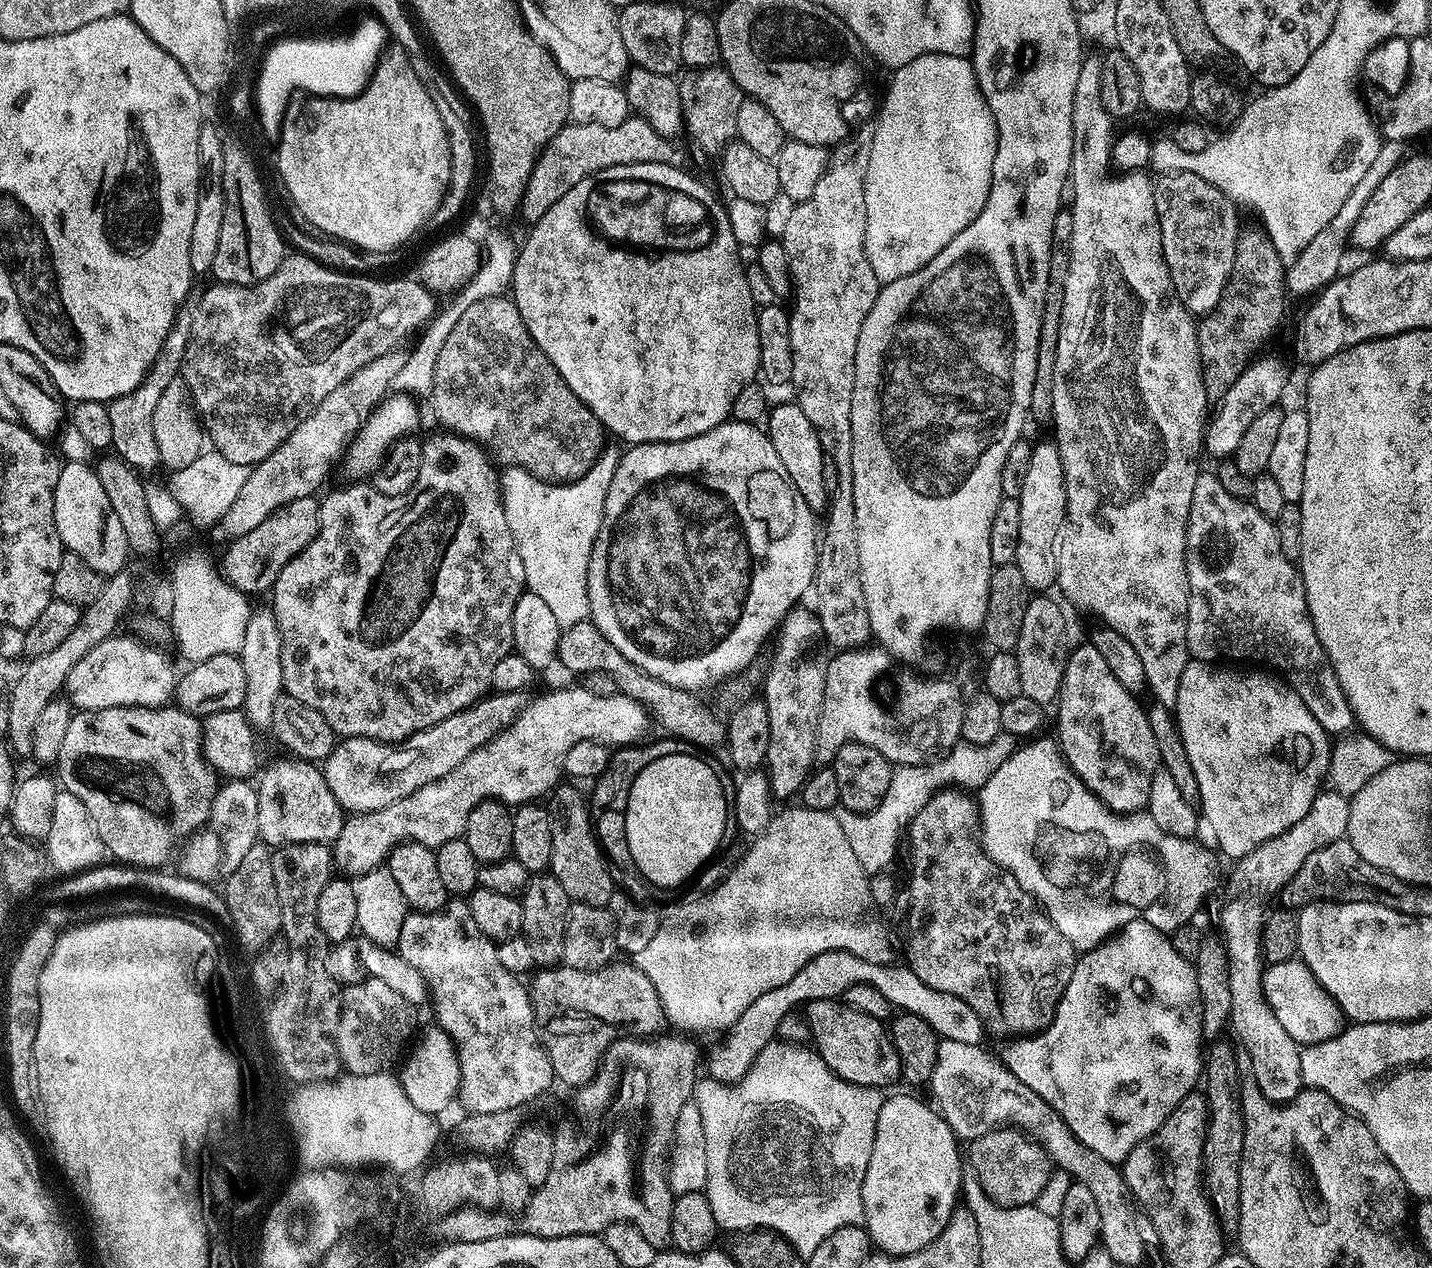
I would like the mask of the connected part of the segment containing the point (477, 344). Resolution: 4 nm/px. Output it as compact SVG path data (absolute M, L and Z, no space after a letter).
M507 295L482 298L481 301L474 302L472 306L463 311L462 316L454 323L453 330L446 335L446 340L442 342L442 350L439 351L437 361L434 362L432 385L427 390L426 399L428 399L428 408L432 411L433 418L444 427L441 429L445 433L463 437L472 441L473 444L479 445L497 465L500 463L500 466L521 468L534 478L550 484L570 484L572 481L582 478L586 474L586 470L590 470L590 466L594 466L594 462L606 448L604 425L588 409L586 402L582 402L582 398L578 398L578 394L574 394L574 390L570 390L570 386L566 386L566 382L562 378L562 374L558 374L554 362L550 362L550 358L546 358L546 354L542 354L542 350L534 342L534 338L530 338L530 330L526 330L526 322L522 322L522 314L518 314L518 306Z

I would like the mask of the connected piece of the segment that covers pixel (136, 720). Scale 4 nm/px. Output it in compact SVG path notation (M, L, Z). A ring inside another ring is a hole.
M123 706L118 708L99 708L96 712L88 712L85 710L80 710L75 713L72 717L72 721L68 726L66 726L66 734L62 737L62 750L58 750L58 758L56 759L56 763L54 765L55 771L60 771L60 776L58 775L59 783L62 785L63 791L69 792L70 794L74 794L74 798L78 798L81 800L84 805L86 805L86 810L90 810L90 818L94 818L94 826L98 826L98 834L102 834L102 842L104 843L105 849L109 853L112 852L117 861L130 864L133 866L139 866L141 868L156 868L162 860L162 856L164 852L168 848L167 841L171 838L175 832L180 832L184 827L187 826L188 820L192 820L196 815L200 812L200 807L207 805L209 801L211 801L212 797L216 793L216 789L218 787L218 776L213 769L208 767L208 763L204 760L204 755L200 750L200 729L201 723L197 720L197 717L193 716L191 712L184 712L178 706L159 706L156 708L140 708L137 706Z

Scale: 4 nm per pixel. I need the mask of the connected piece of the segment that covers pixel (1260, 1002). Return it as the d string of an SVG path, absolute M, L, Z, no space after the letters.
M1320 790L1310 805L1310 810L1298 822L1294 822L1284 833L1277 837L1262 842L1256 849L1250 850L1245 856L1239 857L1228 876L1228 901L1220 908L1220 928L1222 939L1228 951L1228 965L1230 966L1230 1006L1232 1015L1230 1017L1230 1028L1236 1031L1235 1039L1239 1047L1246 1054L1250 1054L1252 1063L1251 1072L1258 1082L1258 1086L1268 1100L1275 1100L1277 1103L1284 1103L1292 1100L1293 1097L1305 1087L1304 1062L1302 1059L1302 1048L1296 1044L1293 1038L1287 1034L1285 1027L1278 1022L1278 1017L1271 1009L1264 993L1263 982L1266 965L1260 948L1264 934L1264 924L1268 921L1270 905L1274 897L1298 874L1302 862L1310 858L1316 850L1322 850L1335 840L1342 840L1347 837L1348 823L1350 822L1350 800L1349 797L1333 790Z

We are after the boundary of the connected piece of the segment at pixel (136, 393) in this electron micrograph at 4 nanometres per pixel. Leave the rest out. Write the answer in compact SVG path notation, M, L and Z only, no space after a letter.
M171 327L164 339L164 344L161 345L159 352L153 358L153 362L149 365L141 383L132 391L114 398L108 404L110 426L114 430L112 448L115 455L137 470L157 467L160 464L160 455L154 442L154 432L152 430L152 414L154 406L158 404L158 398L162 396L162 390L181 371L184 363L184 347L187 341L187 327Z

